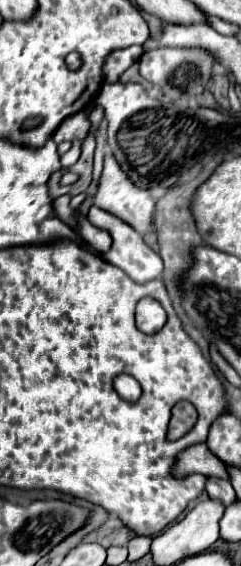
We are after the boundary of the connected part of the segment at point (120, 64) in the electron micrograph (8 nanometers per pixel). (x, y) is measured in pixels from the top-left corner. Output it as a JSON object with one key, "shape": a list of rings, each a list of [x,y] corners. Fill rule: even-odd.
{"shape":[[[131,46],[125,50],[115,50],[111,56],[107,56],[105,68],[103,68],[103,82],[115,83],[119,80],[119,76],[141,58],[143,48],[141,46]]]}

